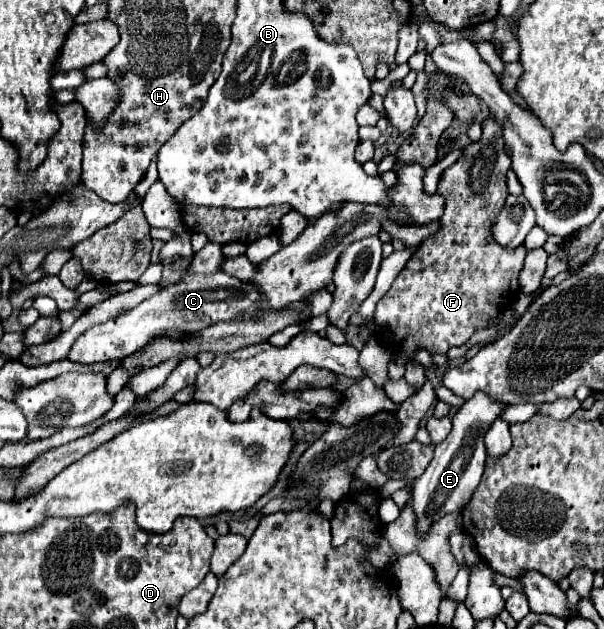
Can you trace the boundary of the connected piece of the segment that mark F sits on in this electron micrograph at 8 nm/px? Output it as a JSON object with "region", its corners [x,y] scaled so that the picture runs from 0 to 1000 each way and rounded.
{"region":[[[806,186],[800,196],[800,218],[790,227],[773,231],[767,250],[730,275],[724,294],[724,307],[737,316],[737,335],[727,345],[730,361],[694,390],[621,494],[621,514],[634,520],[634,539],[644,545],[654,564],[671,564],[674,574],[684,574],[694,555],[707,555],[717,564],[740,561],[747,552],[773,545],[783,529],[803,523],[810,510],[820,507],[859,469],[859,434],[866,428],[873,396],[869,390],[853,396],[833,393],[820,386],[813,370],[816,351],[843,310],[836,291],[836,275],[843,266],[846,253],[836,243],[833,215],[826,205],[820,205],[820,192]]]}

